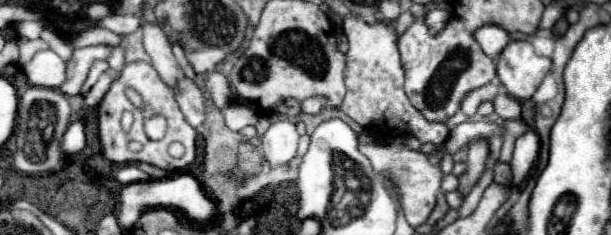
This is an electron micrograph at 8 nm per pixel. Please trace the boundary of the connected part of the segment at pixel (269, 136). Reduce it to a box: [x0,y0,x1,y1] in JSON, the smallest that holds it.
[263,119,299,167]

